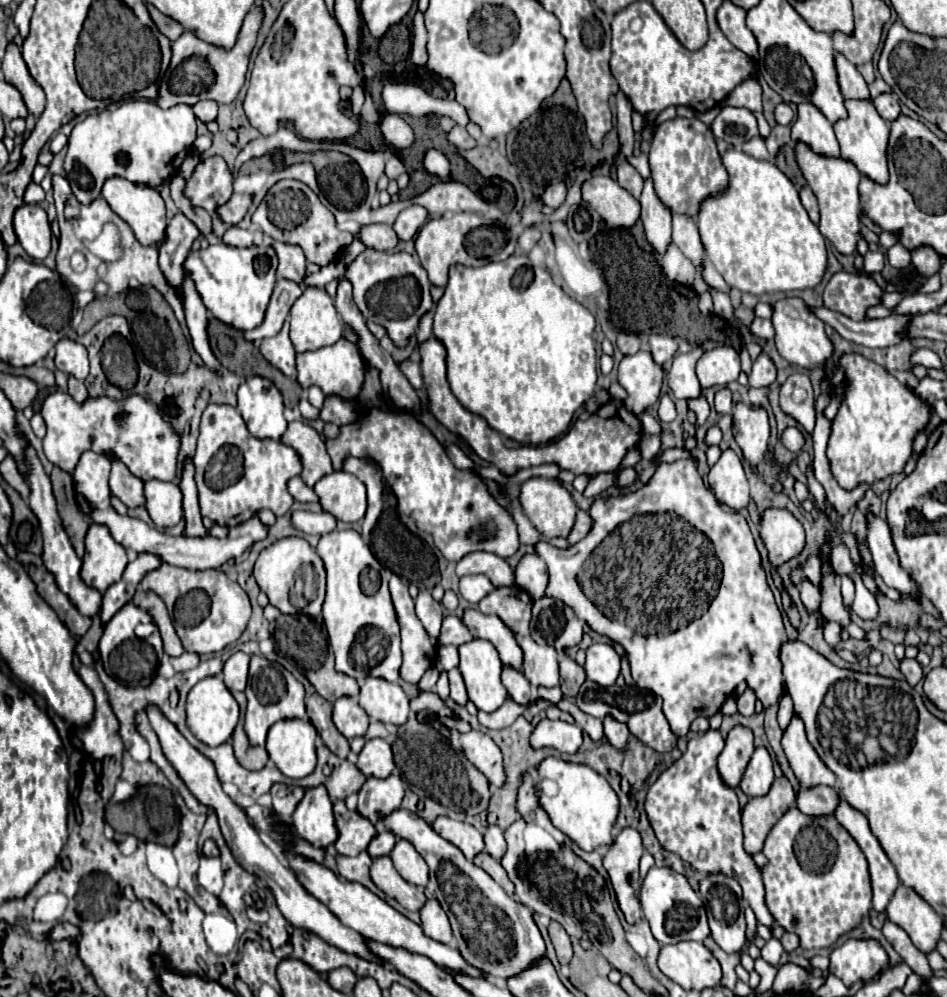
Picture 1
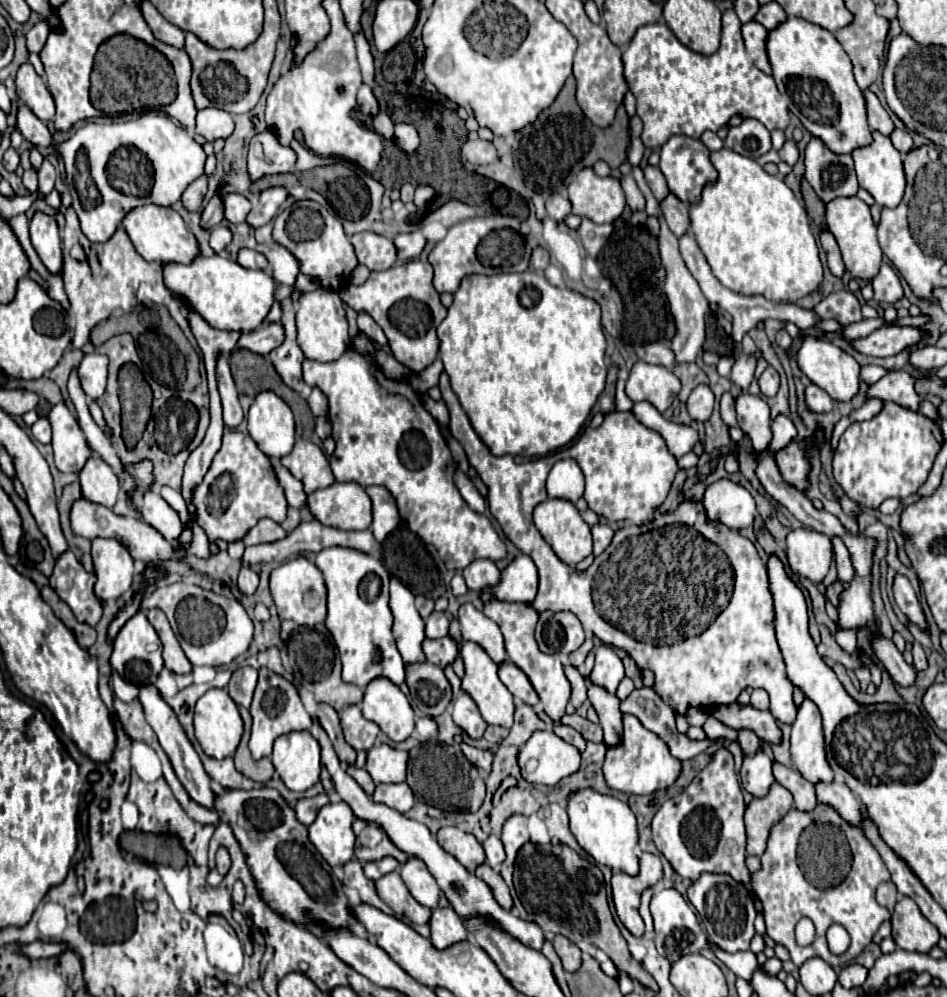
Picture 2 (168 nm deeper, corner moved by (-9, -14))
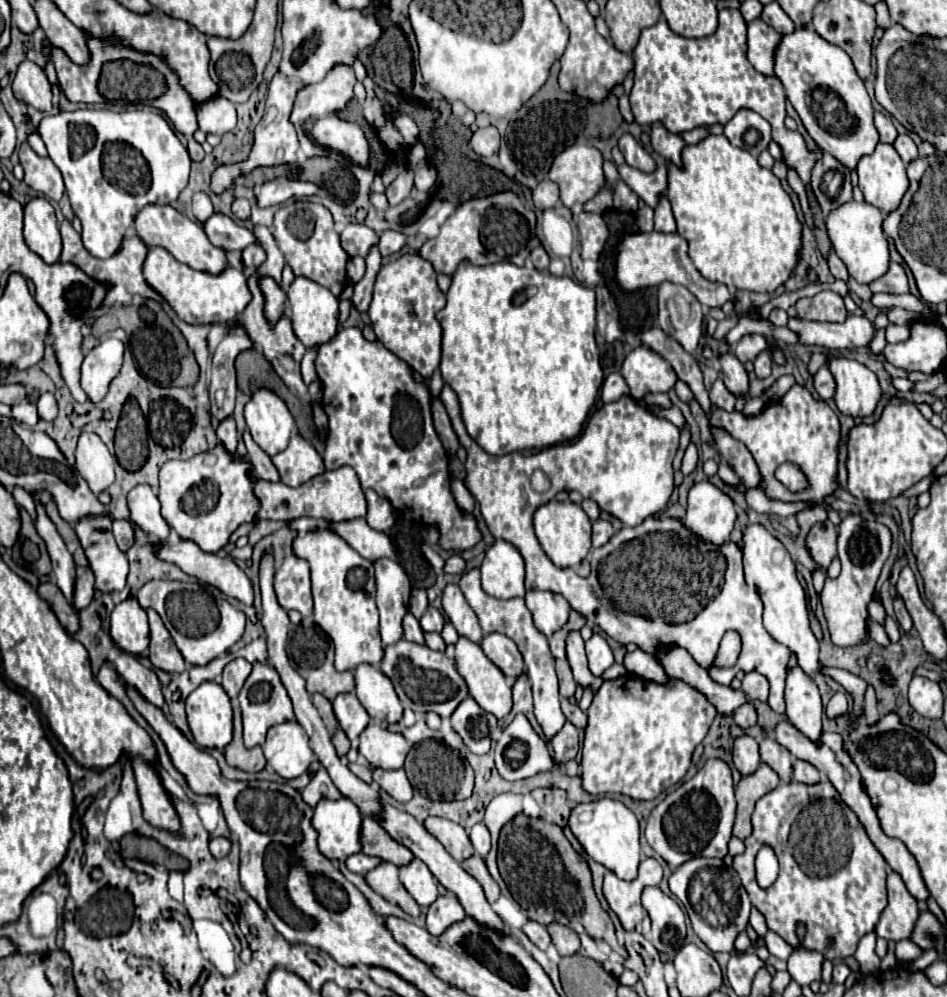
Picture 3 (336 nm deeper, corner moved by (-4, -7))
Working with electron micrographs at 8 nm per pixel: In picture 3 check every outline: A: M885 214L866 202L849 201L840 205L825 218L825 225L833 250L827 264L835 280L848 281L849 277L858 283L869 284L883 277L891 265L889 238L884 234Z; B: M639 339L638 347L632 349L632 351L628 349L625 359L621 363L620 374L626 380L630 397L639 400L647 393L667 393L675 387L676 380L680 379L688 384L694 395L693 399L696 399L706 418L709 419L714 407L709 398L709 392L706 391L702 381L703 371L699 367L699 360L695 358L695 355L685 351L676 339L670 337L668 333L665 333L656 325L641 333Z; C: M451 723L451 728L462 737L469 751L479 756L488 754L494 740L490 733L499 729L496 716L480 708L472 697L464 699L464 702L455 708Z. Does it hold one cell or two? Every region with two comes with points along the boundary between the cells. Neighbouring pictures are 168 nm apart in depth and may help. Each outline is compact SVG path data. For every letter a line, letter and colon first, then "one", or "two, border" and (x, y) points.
A: two, border (833, 249), (842, 263), (850, 276)
B: two, border (639, 343), (655, 350), (668, 363), (678, 378)
C: one

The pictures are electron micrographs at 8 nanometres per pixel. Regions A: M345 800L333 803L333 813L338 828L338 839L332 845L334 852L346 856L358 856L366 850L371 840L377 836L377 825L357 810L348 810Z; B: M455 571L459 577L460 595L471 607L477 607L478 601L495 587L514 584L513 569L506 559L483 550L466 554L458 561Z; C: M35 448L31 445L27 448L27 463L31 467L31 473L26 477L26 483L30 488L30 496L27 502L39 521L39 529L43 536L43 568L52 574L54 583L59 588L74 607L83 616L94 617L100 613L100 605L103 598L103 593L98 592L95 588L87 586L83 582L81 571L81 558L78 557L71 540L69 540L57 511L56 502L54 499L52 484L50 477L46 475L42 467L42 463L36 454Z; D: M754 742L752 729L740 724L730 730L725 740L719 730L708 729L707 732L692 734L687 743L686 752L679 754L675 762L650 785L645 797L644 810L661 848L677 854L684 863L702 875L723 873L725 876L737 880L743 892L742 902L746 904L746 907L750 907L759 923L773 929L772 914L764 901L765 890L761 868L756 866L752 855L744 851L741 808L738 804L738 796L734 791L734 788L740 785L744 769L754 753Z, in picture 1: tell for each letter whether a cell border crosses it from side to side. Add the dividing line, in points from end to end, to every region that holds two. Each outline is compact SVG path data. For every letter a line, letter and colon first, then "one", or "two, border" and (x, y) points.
A: one
B: two, border (459, 577), (461, 575), (481, 573), (495, 586)
C: one
D: two, border (725, 740), (723, 748), (717, 757), (716, 765), (723, 781), (733, 788)

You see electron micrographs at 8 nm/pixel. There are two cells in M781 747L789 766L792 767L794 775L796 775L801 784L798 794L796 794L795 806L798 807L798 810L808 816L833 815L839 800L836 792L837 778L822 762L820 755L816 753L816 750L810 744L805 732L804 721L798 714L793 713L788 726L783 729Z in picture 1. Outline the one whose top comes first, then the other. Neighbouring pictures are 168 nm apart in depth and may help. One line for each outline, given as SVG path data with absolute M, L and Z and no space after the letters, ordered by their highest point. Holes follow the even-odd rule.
M793 713L781 736L781 747L801 787L836 787L837 778L820 759L807 738L804 721Z
M824 785L800 787L796 794L795 806L808 816L833 815L838 800L836 787Z

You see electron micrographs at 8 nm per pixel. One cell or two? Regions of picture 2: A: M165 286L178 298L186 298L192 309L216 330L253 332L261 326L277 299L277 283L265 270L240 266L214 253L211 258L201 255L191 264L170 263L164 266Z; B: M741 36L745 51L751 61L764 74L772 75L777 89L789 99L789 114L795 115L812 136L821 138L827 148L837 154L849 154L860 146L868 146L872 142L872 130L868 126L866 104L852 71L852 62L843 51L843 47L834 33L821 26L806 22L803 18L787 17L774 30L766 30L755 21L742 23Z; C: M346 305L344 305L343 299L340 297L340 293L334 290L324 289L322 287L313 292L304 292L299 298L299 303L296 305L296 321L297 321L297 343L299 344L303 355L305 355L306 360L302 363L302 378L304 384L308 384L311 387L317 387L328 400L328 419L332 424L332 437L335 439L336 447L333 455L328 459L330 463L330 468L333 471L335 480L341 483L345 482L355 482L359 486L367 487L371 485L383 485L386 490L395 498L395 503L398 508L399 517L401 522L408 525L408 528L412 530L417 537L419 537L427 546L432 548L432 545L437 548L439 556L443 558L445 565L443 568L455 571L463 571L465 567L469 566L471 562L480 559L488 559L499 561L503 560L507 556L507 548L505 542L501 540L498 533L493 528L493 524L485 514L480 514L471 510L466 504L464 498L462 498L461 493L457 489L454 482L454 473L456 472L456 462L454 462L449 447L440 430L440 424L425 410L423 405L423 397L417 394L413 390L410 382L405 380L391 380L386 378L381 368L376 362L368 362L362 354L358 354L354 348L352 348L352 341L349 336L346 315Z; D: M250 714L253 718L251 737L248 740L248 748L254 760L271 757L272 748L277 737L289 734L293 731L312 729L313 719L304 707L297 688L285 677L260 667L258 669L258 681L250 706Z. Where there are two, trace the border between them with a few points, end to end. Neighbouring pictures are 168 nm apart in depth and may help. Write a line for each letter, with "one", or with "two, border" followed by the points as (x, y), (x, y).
A: one
B: two, border (768, 31), (765, 40), (765, 51), (772, 74)
C: two, border (351, 348), (347, 349), (333, 361), (323, 362), (315, 359), (306, 359)
D: one

